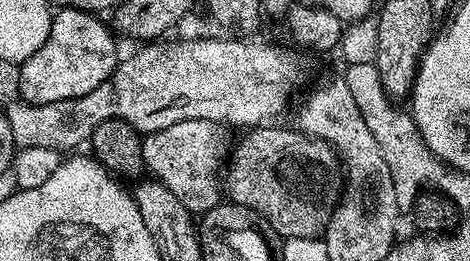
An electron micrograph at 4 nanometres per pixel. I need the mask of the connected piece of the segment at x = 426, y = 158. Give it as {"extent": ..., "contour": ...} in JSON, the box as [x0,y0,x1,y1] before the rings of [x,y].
{"extent":[345,62,436,194],"contour":[[[352,62],[346,68],[345,80],[349,84],[349,92],[353,92],[357,108],[367,110],[367,122],[371,122],[371,130],[375,130],[375,138],[385,156],[385,164],[389,164],[389,169],[395,170],[395,182],[399,182],[399,190],[403,190],[403,194],[411,194],[411,190],[415,190],[423,178],[427,178],[427,170],[436,166],[435,155],[424,145],[410,113],[403,111],[402,114],[395,107],[398,105],[385,92],[381,84],[381,72],[377,72],[374,62]]]}

